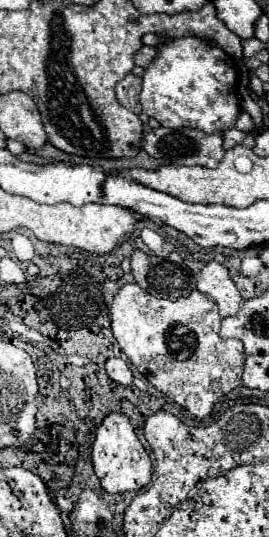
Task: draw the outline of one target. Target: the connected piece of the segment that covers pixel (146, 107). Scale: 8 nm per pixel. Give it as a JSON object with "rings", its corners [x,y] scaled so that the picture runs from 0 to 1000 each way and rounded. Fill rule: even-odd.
{"rings":[[[732,67],[658,71],[613,86],[591,86],[576,115],[561,115],[532,138],[517,190],[532,209],[591,223],[599,235],[740,238],[770,250],[836,246],[874,231],[896,209],[874,153],[874,115],[822,89]]]}

